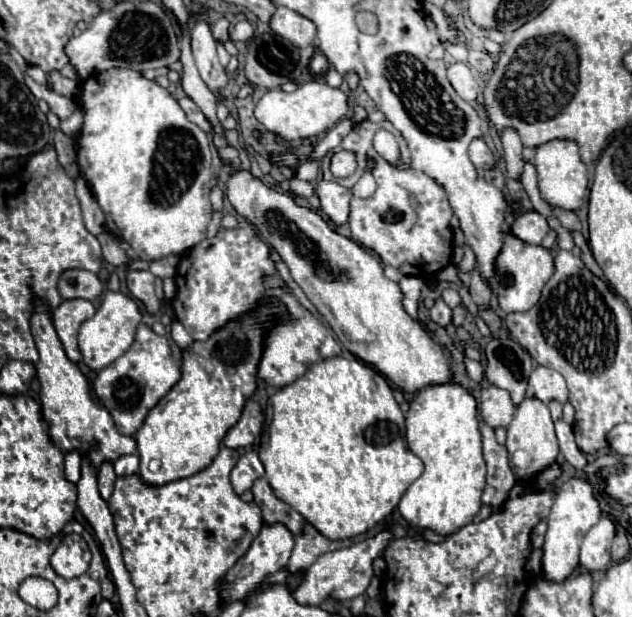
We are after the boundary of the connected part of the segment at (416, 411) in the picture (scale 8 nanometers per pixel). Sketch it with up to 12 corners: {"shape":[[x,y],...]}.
{"shape":[[423,388],[407,444],[425,470],[401,498],[411,528],[441,536],[481,508],[475,398]]}

